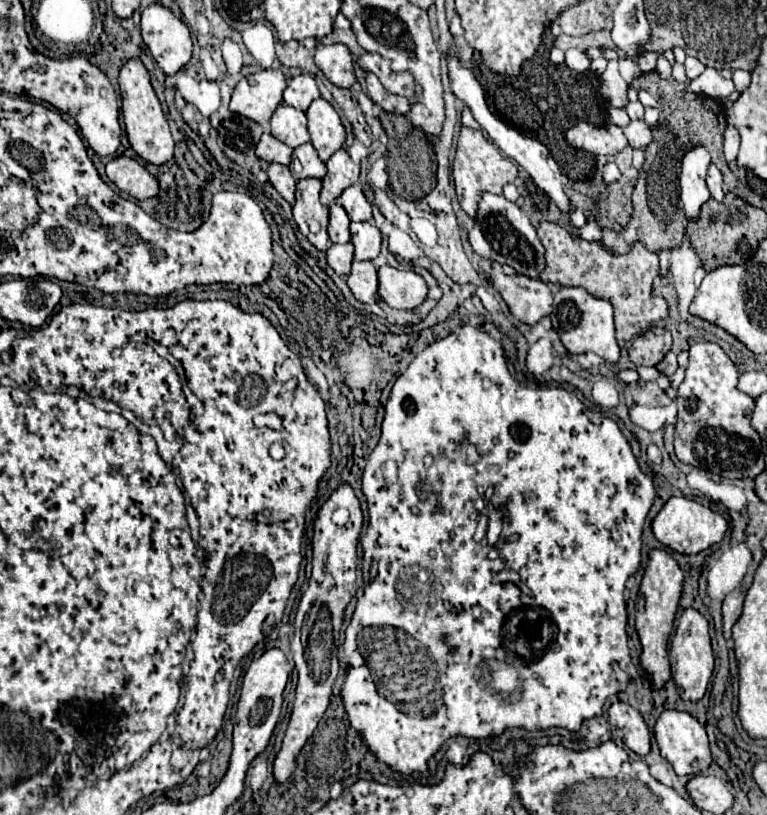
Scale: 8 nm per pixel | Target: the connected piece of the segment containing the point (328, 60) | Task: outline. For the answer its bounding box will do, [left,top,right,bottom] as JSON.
[314,44,356,88]

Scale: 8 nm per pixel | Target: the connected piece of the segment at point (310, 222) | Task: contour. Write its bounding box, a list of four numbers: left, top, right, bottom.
[292,178,328,248]

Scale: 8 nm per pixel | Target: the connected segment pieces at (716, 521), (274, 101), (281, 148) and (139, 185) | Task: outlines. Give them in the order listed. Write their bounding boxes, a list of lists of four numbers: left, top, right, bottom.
[[652,496,728,554],[230,68,286,124],[256,132,292,166],[106,156,158,200]]

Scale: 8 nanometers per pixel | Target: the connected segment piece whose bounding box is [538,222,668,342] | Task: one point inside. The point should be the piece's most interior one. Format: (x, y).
(625, 281)

